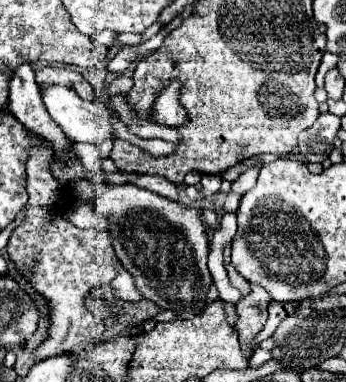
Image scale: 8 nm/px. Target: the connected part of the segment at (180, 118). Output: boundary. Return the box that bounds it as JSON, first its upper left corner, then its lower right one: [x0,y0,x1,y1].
[152,81,186,127]

